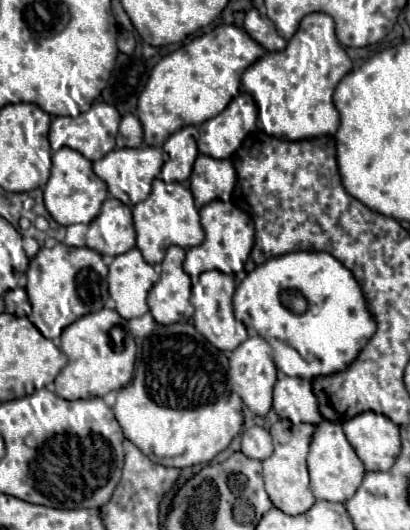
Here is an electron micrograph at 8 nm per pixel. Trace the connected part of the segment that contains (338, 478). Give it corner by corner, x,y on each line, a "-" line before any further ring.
320,421
318,431
312,437
310,453
308,453
308,471
310,471
310,487
316,499
324,499
330,503
344,503
348,501
356,489
362,483
362,477
366,473
362,461
358,459
356,451
348,443
342,425
340,423
330,423
330,421

